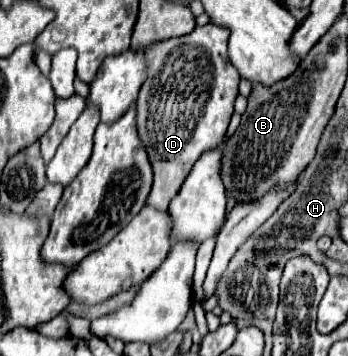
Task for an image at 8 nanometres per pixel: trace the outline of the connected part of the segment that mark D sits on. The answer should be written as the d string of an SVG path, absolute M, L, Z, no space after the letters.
M208 23L204 27L196 27L188 35L164 39L146 47L148 79L142 85L136 101L138 133L150 155L150 163L154 169L154 185L146 205L158 207L162 211L168 209L170 201L180 191L180 185L184 183L186 175L190 173L198 157L204 151L216 149L224 139L230 117L234 113L234 99L238 97L238 83L240 83L240 75L234 69L234 65L230 65L226 53L228 37L230 37L230 29L222 29L220 25Z

